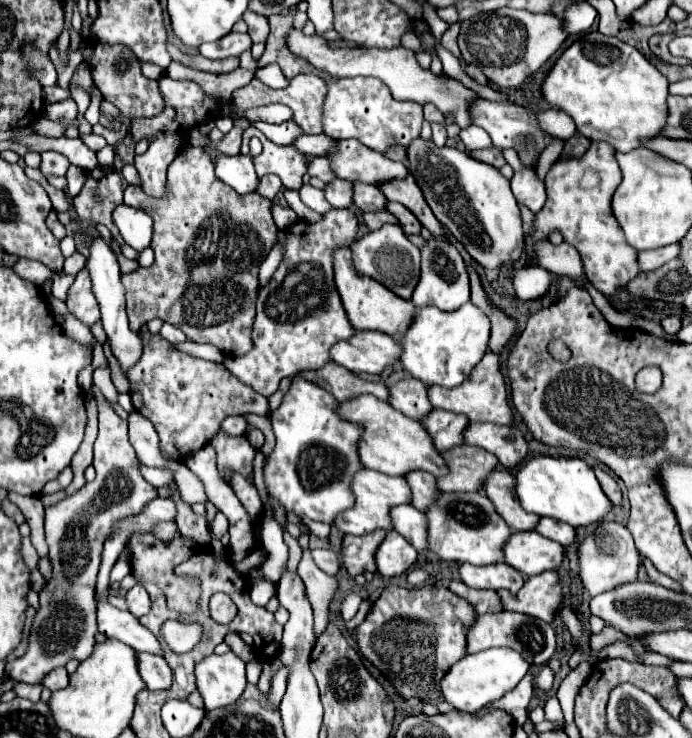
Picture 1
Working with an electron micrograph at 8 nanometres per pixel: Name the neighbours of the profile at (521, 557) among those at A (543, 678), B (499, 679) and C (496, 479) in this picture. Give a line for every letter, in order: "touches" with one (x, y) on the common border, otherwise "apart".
A: apart
B: apart
C: touches (522, 530)

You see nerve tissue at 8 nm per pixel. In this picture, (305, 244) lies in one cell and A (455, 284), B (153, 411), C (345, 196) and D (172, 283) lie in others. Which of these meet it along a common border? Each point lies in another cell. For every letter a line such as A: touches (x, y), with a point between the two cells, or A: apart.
A: apart
B: touches (243, 382)
C: touches (340, 208)
D: touches (251, 329)

